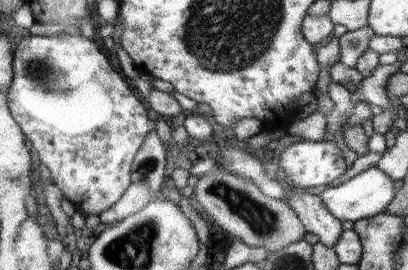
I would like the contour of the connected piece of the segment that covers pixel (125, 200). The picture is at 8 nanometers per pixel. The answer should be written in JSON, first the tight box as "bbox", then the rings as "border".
{"bbox":[98,182,152,226],"border":[[[131,182],[130,186],[122,192],[122,196],[110,208],[100,212],[98,218],[102,224],[111,226],[116,224],[120,219],[138,212],[150,199],[152,193],[142,182]]]}

